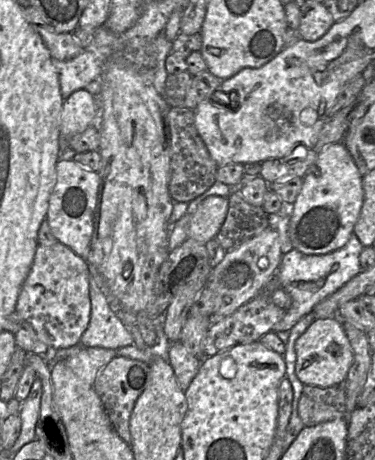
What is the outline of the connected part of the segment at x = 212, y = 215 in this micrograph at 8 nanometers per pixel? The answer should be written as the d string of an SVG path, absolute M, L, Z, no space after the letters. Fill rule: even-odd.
M211 195L205 198L191 215L188 238L206 244L215 238L228 212L228 198Z

